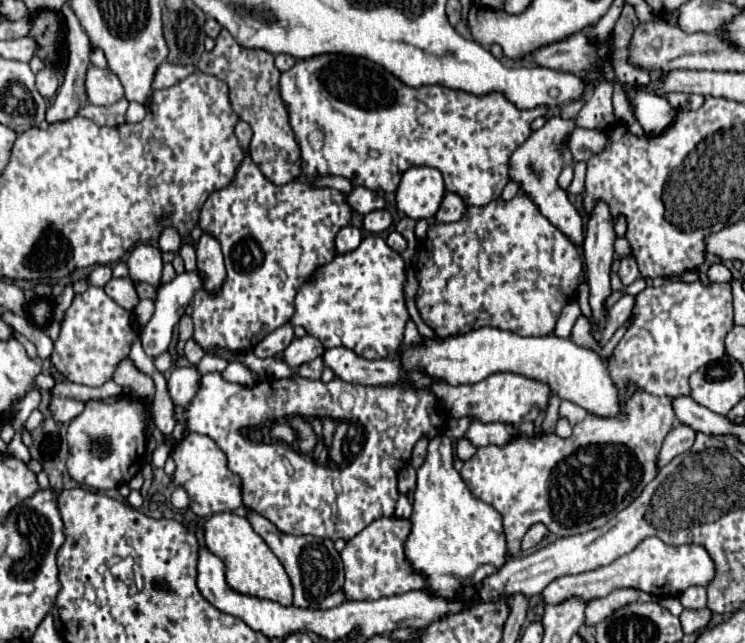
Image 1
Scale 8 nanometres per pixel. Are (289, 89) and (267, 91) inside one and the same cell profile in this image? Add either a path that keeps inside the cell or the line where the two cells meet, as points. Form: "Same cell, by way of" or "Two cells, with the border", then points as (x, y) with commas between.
Two cells, with the border (281, 72), (278, 87), (282, 101), (284, 101), (284, 105), (288, 110), (289, 126), (292, 127), (298, 147), (300, 147), (301, 168)

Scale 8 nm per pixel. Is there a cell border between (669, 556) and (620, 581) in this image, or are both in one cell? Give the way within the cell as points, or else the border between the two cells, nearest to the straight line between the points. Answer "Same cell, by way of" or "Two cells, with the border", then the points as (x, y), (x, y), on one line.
Same cell, by way of (643, 566)

